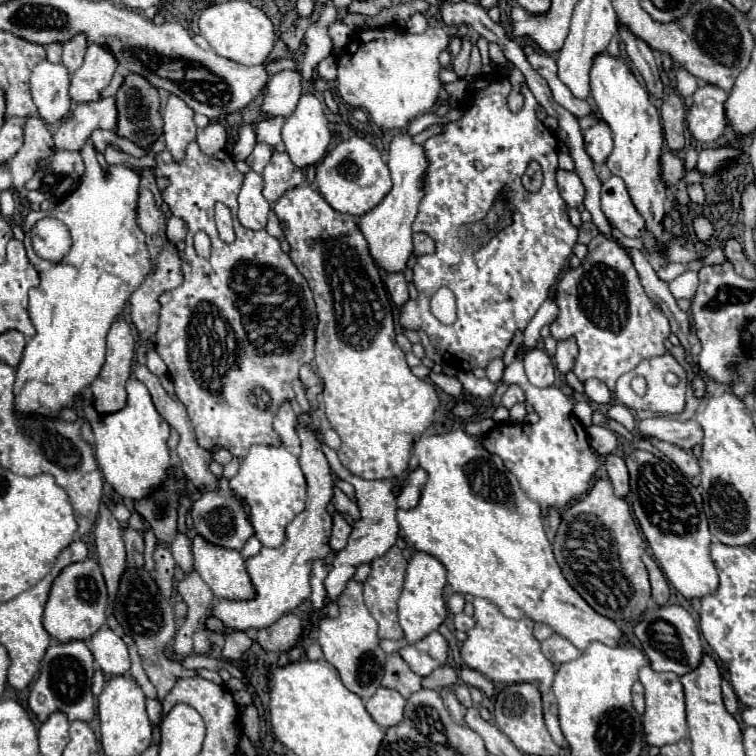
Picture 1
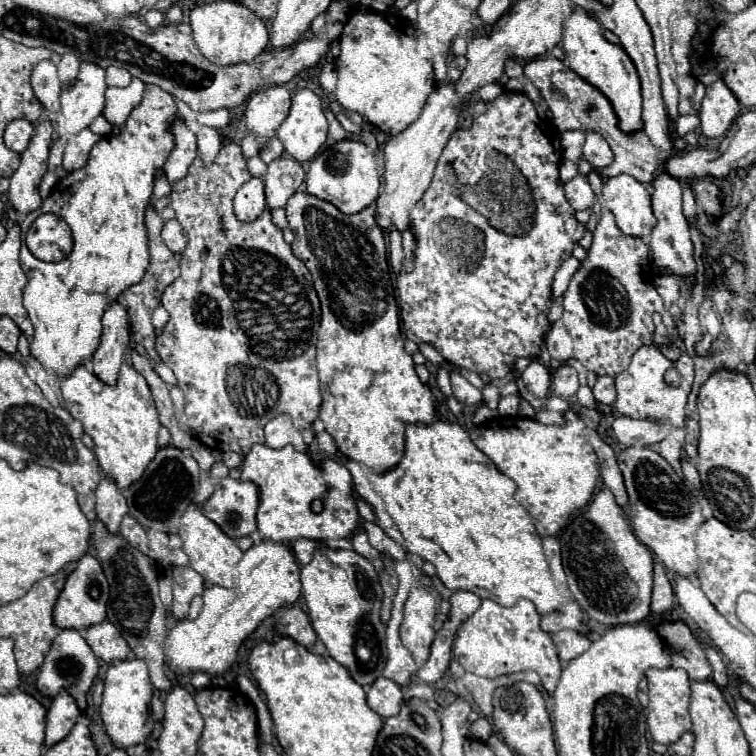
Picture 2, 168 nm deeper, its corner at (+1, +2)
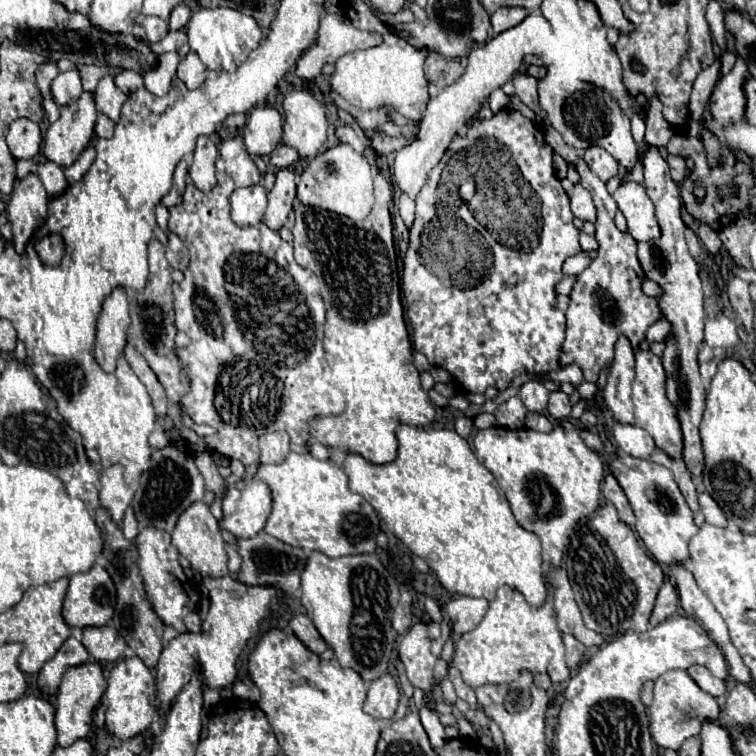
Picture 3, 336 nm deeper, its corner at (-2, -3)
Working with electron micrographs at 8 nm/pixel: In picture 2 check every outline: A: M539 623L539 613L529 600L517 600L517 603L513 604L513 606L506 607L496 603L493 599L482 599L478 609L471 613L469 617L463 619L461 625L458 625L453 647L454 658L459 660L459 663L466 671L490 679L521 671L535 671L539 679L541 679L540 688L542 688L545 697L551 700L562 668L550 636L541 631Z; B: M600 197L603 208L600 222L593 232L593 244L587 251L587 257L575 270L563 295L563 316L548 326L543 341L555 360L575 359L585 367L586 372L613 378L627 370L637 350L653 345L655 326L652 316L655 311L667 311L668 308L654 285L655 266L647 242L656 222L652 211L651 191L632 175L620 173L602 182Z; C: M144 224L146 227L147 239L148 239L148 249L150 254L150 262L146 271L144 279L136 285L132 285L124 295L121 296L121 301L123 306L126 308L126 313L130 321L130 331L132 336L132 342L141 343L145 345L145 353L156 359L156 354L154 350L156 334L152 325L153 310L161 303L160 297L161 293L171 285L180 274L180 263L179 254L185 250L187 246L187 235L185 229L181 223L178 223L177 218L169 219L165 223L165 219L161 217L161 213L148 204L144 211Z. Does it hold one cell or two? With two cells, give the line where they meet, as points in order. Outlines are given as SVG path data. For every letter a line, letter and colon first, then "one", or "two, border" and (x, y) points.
A: one
B: two, border (603, 207), (610, 212), (616, 224), (624, 232), (646, 239)
C: two, border (165, 223), (159, 233), (160, 238), (167, 247), (178, 255)

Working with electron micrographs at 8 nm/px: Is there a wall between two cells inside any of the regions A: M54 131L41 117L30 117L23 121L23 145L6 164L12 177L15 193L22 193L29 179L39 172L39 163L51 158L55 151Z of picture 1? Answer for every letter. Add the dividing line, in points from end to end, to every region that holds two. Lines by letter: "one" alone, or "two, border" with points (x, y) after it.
A: one

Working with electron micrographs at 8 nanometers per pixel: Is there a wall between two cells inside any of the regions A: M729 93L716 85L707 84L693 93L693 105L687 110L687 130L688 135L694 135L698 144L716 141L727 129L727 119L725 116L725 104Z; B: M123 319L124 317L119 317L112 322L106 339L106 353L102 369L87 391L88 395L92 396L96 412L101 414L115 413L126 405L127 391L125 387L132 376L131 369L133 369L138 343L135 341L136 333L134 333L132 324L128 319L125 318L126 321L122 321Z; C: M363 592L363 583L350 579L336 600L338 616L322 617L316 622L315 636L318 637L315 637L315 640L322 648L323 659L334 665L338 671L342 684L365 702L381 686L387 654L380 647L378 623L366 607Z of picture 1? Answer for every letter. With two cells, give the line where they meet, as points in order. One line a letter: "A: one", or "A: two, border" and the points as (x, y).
A: one
B: one
C: one

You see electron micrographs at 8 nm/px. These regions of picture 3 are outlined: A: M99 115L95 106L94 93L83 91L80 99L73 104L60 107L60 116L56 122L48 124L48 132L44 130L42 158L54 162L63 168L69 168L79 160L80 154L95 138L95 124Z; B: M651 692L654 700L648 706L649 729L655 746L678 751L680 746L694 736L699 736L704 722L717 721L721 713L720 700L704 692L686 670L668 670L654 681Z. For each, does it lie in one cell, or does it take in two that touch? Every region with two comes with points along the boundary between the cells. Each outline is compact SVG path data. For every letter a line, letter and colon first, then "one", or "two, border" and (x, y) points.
A: one
B: one

